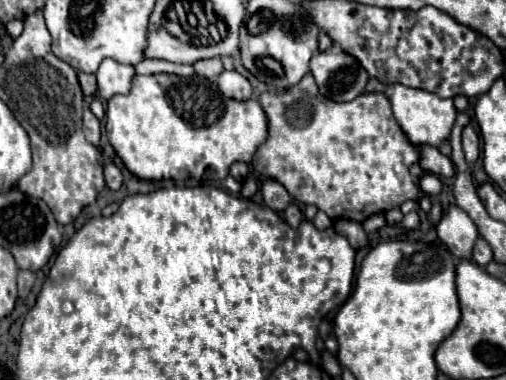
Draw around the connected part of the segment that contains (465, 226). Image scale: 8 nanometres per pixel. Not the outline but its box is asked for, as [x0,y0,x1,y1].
[436,204,478,260]

